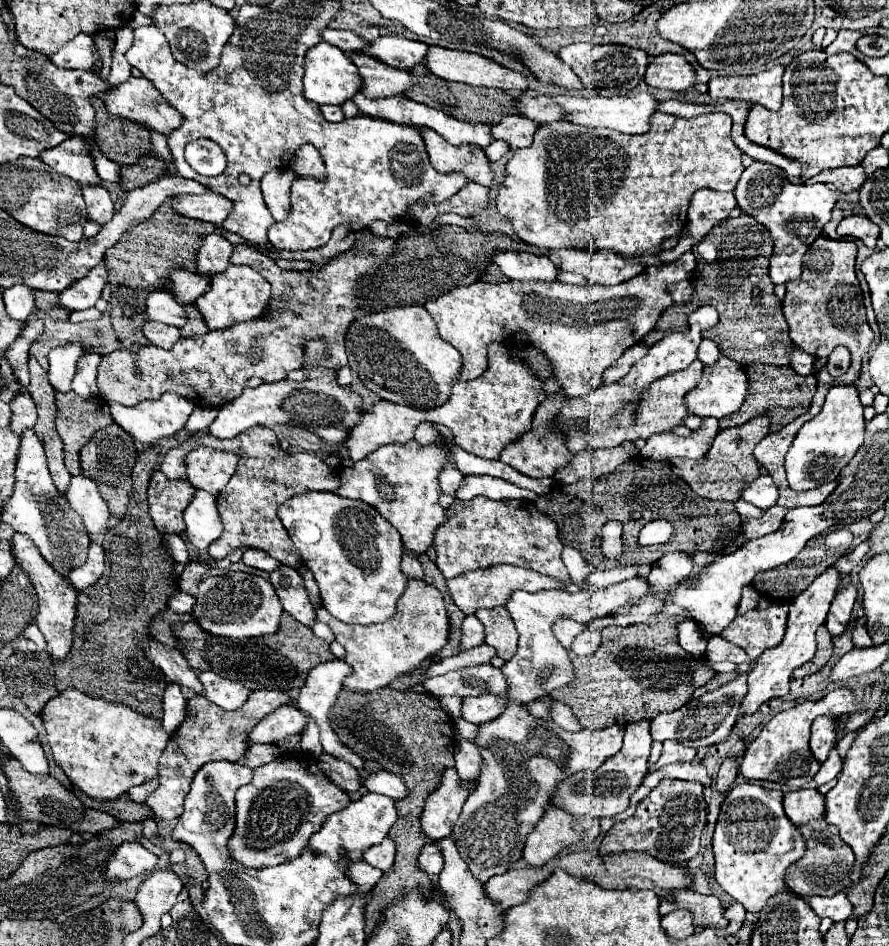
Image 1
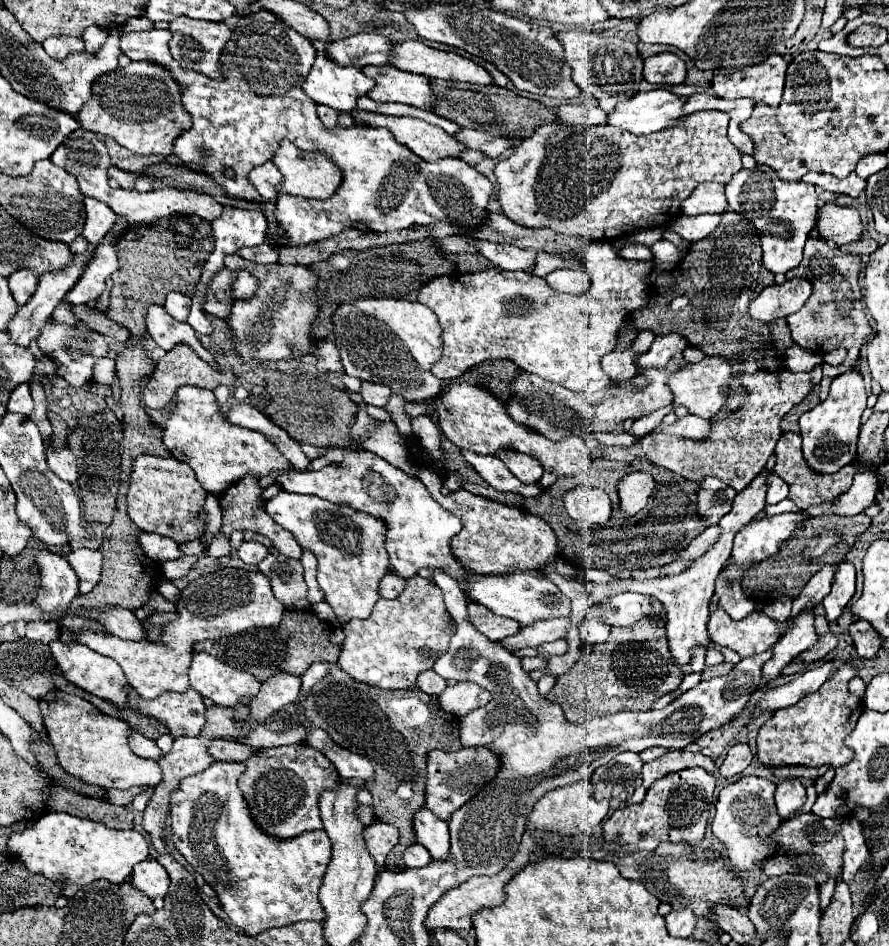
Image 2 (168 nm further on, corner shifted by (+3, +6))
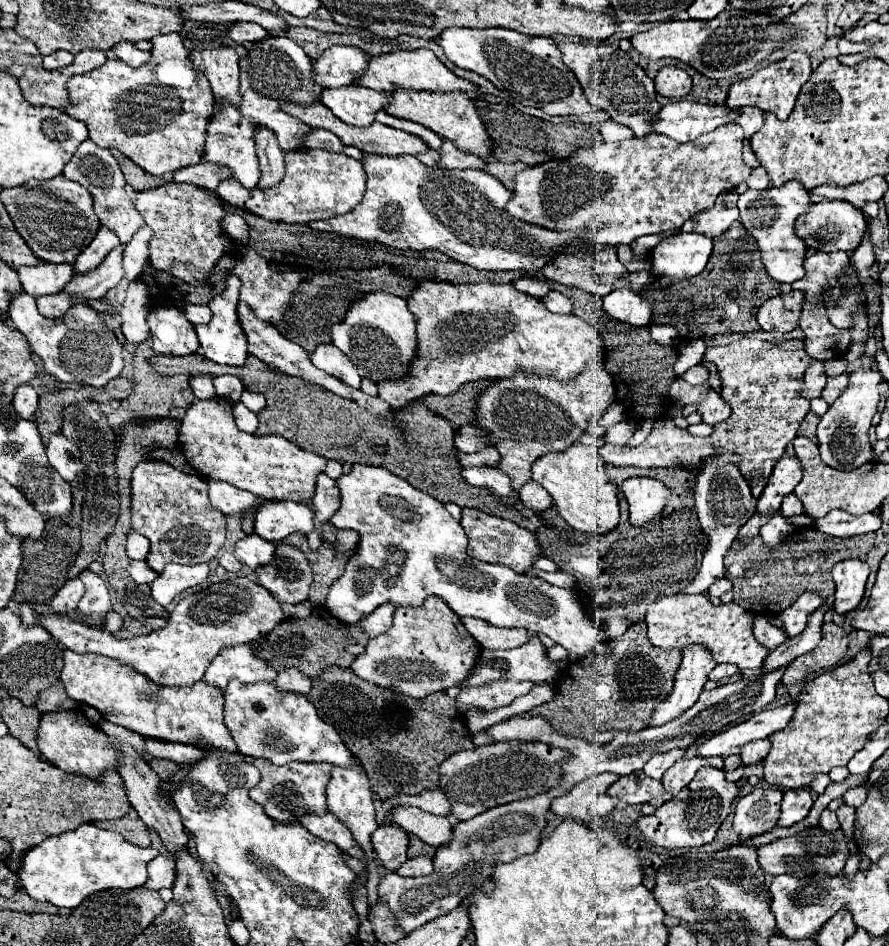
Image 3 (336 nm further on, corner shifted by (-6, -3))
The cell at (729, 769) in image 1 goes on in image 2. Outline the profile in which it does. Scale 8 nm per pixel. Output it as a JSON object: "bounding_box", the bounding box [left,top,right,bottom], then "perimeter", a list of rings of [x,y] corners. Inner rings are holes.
{"bounding_box":[718,744,752,778],"perimeter":[[[734,744],[728,750],[728,754],[726,754],[722,766],[718,768],[718,772],[724,778],[734,778],[750,764],[750,760],[752,760],[752,752],[750,752],[748,744]]]}

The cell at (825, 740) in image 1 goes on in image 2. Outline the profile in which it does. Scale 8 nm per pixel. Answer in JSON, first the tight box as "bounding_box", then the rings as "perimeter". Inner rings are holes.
{"bounding_box":[758,666,864,766],"perimeter":[[[840,666],[838,672],[828,678],[822,688],[810,696],[804,696],[794,708],[774,712],[774,716],[758,732],[758,760],[764,766],[804,764],[804,766],[846,766],[854,752],[846,748],[844,738],[854,730],[858,716],[864,710],[862,700],[850,698],[848,680],[856,676],[852,666]]]}

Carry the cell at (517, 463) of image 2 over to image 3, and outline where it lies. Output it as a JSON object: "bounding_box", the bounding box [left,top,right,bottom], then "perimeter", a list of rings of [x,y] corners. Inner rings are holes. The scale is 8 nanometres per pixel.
{"bounding_box":[519,481,551,515],"perimeter":[[[529,481],[529,483],[525,483],[525,485],[521,487],[519,499],[521,499],[521,503],[523,503],[525,507],[537,511],[537,515],[541,515],[543,511],[547,511],[547,509],[551,507],[551,497],[549,497],[549,493],[547,493],[541,485],[537,485],[535,481]]]}

